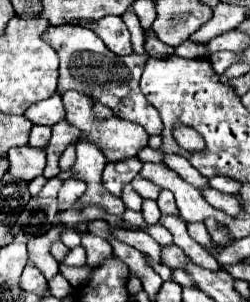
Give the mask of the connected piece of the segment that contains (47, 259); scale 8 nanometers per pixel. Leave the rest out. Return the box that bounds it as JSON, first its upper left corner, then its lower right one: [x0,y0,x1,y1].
[27,227,59,279]

